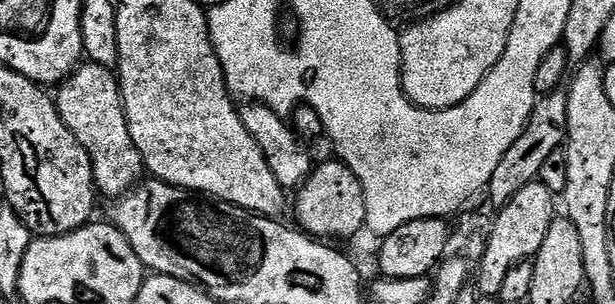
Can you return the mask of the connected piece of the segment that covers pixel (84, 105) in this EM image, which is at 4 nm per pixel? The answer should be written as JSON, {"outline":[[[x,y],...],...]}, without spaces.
{"outline":[[[93,63],[79,64],[78,68],[57,86],[56,104],[60,119],[68,127],[68,131],[72,131],[80,147],[88,151],[94,183],[101,196],[103,193],[110,197],[109,199],[121,198],[123,193],[143,180],[142,156],[132,143],[122,91],[118,88],[117,76],[111,70]]]}

